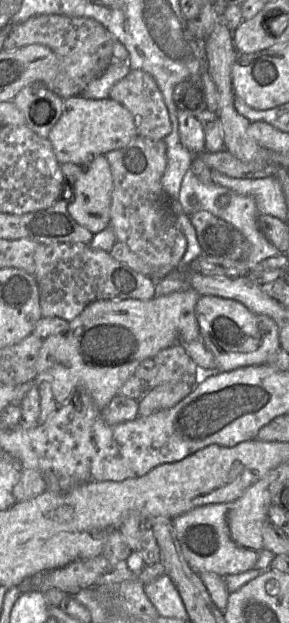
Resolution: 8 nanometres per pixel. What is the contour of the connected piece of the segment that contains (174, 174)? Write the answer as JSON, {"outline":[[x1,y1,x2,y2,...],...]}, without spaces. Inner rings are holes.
{"outline":[[172,127,168,143,169,154,166,151,167,166,161,183,165,193,173,200,177,200,183,176,191,167,194,155,181,144,178,127]]}

